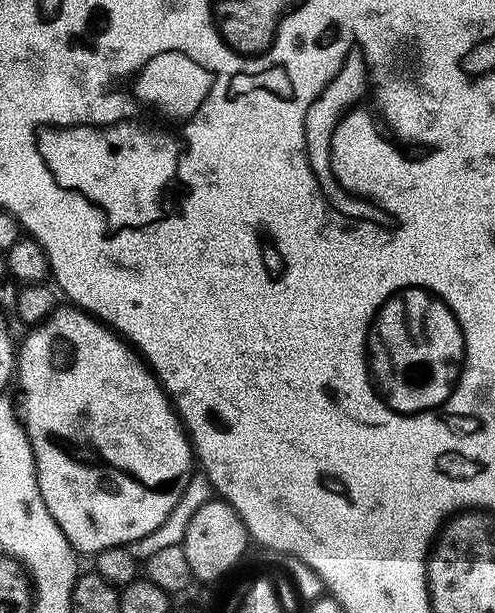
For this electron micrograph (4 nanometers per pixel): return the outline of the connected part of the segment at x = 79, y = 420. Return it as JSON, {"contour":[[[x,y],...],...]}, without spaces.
{"contour":[[[64,307],[57,308],[56,312],[51,313],[47,321],[29,328],[27,332],[23,334],[22,340],[18,345],[18,385],[20,381],[20,414],[18,414],[19,420],[24,426],[26,435],[28,436],[28,442],[32,448],[32,454],[34,455],[34,463],[36,464],[36,478],[38,479],[38,487],[42,491],[42,499],[46,503],[46,507],[50,511],[50,515],[58,523],[58,527],[62,527],[62,531],[66,535],[66,539],[72,544],[73,549],[76,550],[77,554],[84,555],[84,553],[89,553],[89,555],[95,555],[101,553],[103,549],[109,549],[115,545],[122,545],[125,547],[131,546],[133,542],[142,539],[146,535],[150,535],[152,531],[156,528],[161,527],[167,516],[173,511],[175,504],[178,503],[179,497],[183,493],[183,489],[187,485],[187,481],[191,475],[194,473],[194,454],[192,451],[192,443],[188,439],[187,432],[180,420],[176,415],[176,410],[174,408],[173,402],[170,400],[167,393],[165,393],[163,387],[160,385],[159,381],[156,379],[155,373],[144,364],[143,357],[120,336],[119,333],[114,329],[108,328],[107,325],[102,321],[96,320],[96,318],[91,317],[89,313],[85,313],[83,309],[78,309],[75,307]]]}

